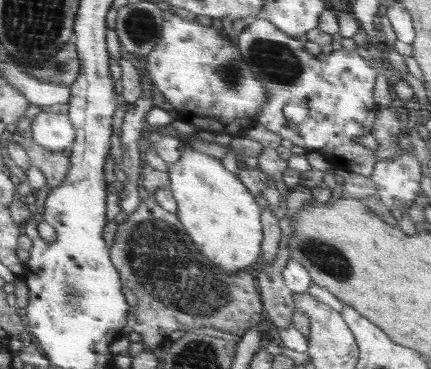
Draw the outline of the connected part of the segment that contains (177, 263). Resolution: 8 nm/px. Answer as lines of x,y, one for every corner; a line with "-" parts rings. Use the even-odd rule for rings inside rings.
141,199
137,210
129,214
129,218
119,225
116,241
112,247
112,260
121,273
125,287
129,288
138,299
134,322
131,324
133,331
141,335
146,349
159,347
165,341
165,337
172,335
176,330
188,332
195,328
212,327
241,338
250,327
261,323
264,305
261,305
262,299
259,299
257,289
253,293
253,277
249,275
249,271
227,274
212,261
205,261
205,271
203,271
203,255
187,237
183,223
177,215
157,205
156,199

